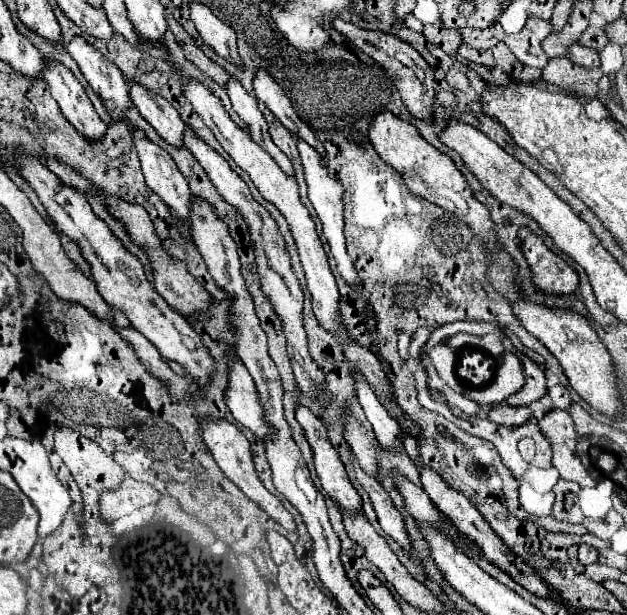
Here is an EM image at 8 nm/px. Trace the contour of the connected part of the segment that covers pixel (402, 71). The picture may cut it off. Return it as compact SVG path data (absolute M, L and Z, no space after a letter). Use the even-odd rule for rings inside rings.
M335 19L333 21L333 27L339 29L343 35L347 35L349 41L357 49L361 49L363 53L367 53L369 57L373 57L381 67L385 67L385 71L393 79L393 83L395 83L395 87L397 87L397 91L399 91L405 107L409 109L409 113L415 119L433 123L433 101L435 101L435 79L433 79L433 71L427 65L427 61L409 43L405 43L399 37L389 35L389 33L359 29L359 27L355 27L355 25L347 23L347 21L341 21L341 19Z

